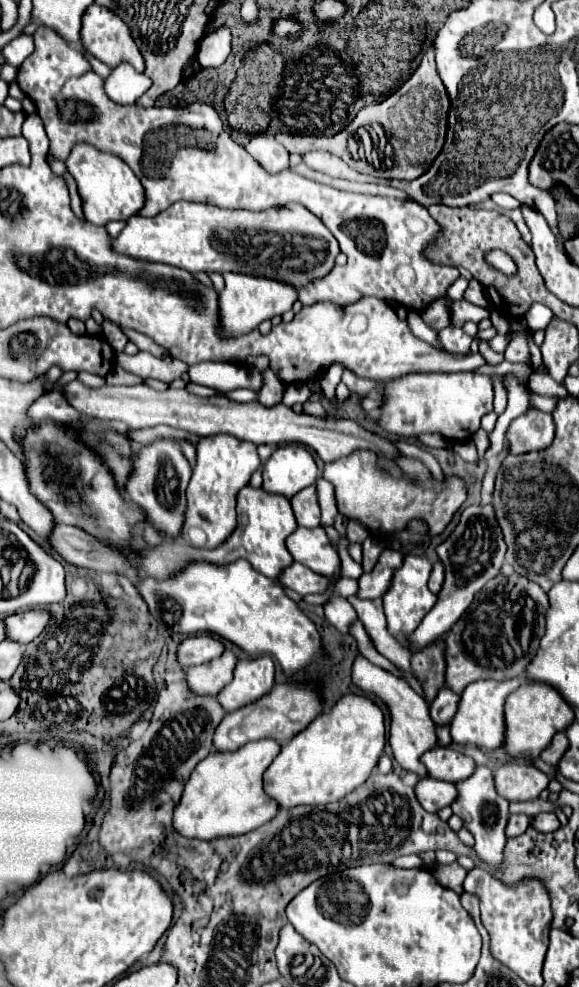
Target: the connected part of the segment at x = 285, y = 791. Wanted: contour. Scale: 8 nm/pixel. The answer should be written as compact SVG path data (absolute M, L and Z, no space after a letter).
M349 693L297 733L265 771L265 791L281 807L323 805L343 799L367 781L385 747L385 715L370 698Z

